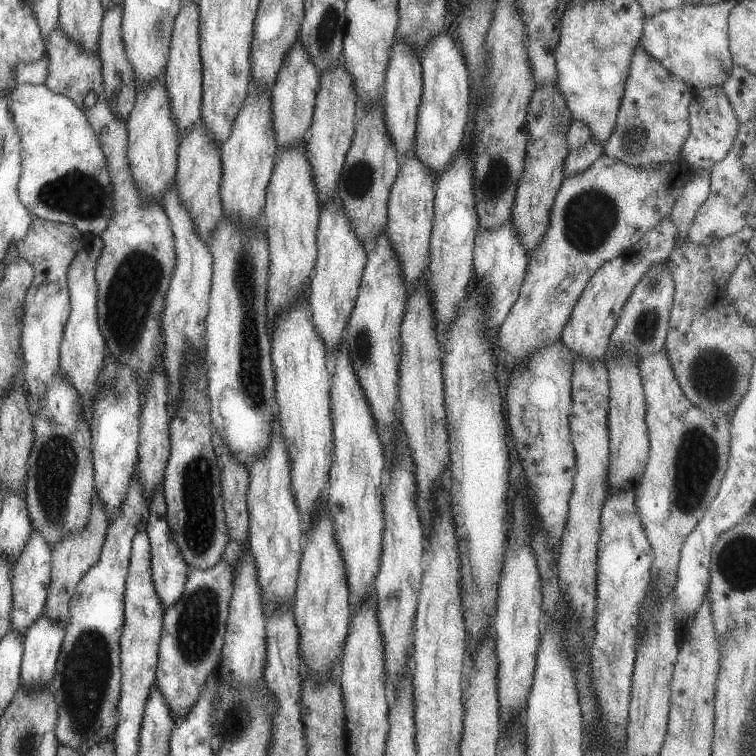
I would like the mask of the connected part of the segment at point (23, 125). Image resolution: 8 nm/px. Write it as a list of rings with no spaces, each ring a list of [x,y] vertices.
[[[19,84],[6,97],[7,108],[21,138],[21,172],[17,186],[19,202],[33,218],[72,225],[88,238],[97,237],[111,220],[113,186],[97,134],[89,126],[85,114],[69,98],[53,94],[44,84]]]

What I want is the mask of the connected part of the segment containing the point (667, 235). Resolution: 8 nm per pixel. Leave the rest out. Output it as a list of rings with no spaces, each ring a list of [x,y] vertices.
[[[669,217],[663,218],[655,228],[651,228],[647,234],[641,236],[641,240],[627,250],[623,250],[619,257],[612,258],[601,266],[589,277],[581,296],[577,299],[565,328],[561,331],[560,340],[573,350],[579,357],[589,360],[602,359],[609,334],[619,318],[621,306],[629,298],[635,284],[655,264],[666,261],[669,254],[675,247],[677,228]]]

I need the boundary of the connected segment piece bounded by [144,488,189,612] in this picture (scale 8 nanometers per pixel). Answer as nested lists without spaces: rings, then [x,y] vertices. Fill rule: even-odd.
[[[155,488],[151,500],[148,500],[148,518],[144,531],[148,536],[150,546],[151,578],[163,612],[167,608],[171,608],[179,600],[189,571],[189,567],[185,564],[179,548],[177,548],[177,545],[171,538],[171,531],[169,526],[167,526],[167,519],[165,518],[165,510],[167,508],[165,508],[165,500],[163,500],[163,489]]]

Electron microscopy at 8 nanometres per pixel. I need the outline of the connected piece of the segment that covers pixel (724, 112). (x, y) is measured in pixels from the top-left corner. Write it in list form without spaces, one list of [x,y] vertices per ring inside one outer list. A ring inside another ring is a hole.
[[[709,86],[699,92],[693,92],[688,106],[687,118],[689,134],[680,150],[680,156],[687,162],[687,166],[691,166],[695,171],[709,170],[715,162],[727,154],[733,140],[735,140],[734,136],[739,126],[735,112],[729,106],[722,86]]]

